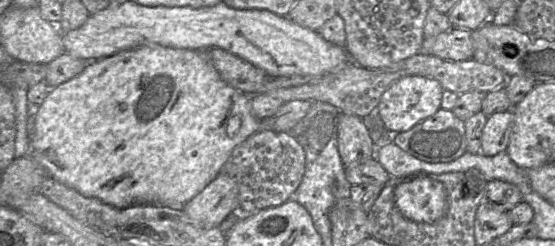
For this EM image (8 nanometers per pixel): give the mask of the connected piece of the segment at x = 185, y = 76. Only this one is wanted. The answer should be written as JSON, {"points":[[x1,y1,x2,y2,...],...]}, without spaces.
{"points":[[145,45,89,62,78,76,51,88,34,117,34,133,31,136,30,155,46,171,48,176,83,195,97,198,115,207,159,205,173,209,183,209,186,203,217,177,233,150,250,136,266,129,266,124,266,121,259,120,254,116,251,108,251,97,222,80,208,56,208,50]]}

